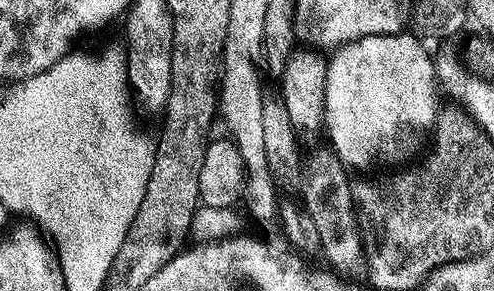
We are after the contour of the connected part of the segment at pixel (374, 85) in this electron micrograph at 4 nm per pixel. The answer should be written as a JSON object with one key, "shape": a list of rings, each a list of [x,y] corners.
{"shape":[[[402,31],[399,33],[392,33],[391,35],[371,35],[370,37],[364,37],[363,39],[359,39],[358,41],[350,41],[349,44],[341,46],[340,49],[336,50],[328,58],[329,62],[329,70],[327,71],[327,91],[325,92],[325,124],[324,124],[324,130],[328,133],[329,131],[329,141],[331,144],[332,152],[336,153],[337,158],[341,160],[341,162],[344,163],[350,170],[356,171],[356,169],[373,169],[376,167],[376,165],[401,165],[404,166],[406,163],[404,161],[409,161],[412,159],[413,156],[416,155],[417,152],[420,151],[421,148],[425,145],[425,136],[428,135],[429,132],[433,129],[433,124],[437,121],[437,112],[441,109],[441,101],[439,98],[437,98],[437,89],[439,93],[439,82],[437,79],[437,72],[435,71],[435,67],[433,66],[433,57],[431,56],[431,53],[428,53],[427,50],[424,49],[423,46],[421,46],[421,41],[417,37],[412,37],[411,34],[409,34],[409,31]]]}

